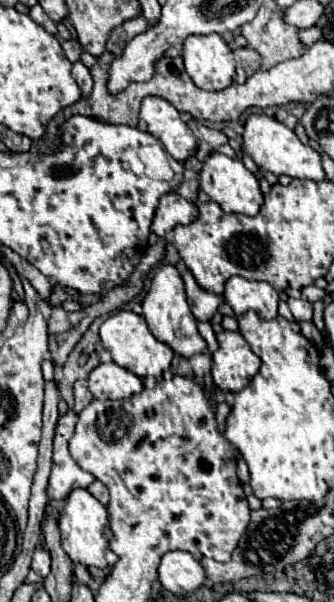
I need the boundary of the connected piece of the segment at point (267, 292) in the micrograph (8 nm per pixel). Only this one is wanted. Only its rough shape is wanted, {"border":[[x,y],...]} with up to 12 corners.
{"border":[[242,276],[226,282],[224,300],[236,314],[278,316],[278,292]]}

